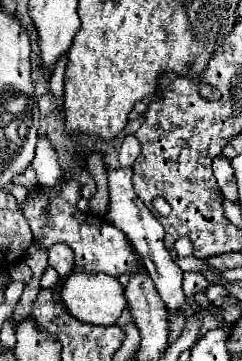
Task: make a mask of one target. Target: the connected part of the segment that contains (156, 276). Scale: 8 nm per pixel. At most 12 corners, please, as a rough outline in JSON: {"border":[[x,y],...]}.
{"border":[[109,169],[105,219],[143,257],[169,313],[187,305],[183,271],[161,223],[137,197],[131,169]]}

